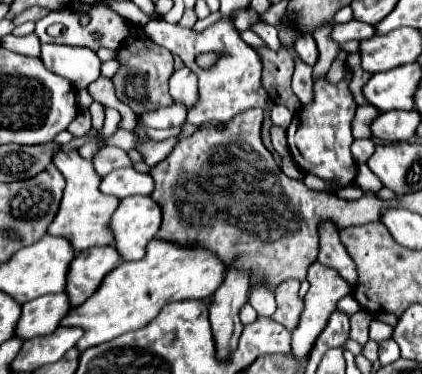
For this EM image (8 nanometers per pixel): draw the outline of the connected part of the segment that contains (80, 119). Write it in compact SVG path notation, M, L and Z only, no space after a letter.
M81 109L75 117L75 121L67 127L67 131L73 133L75 137L83 137L89 129L91 129L91 115L89 115L87 109Z

